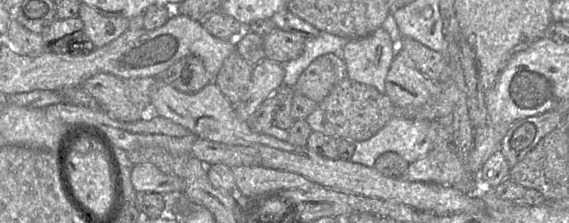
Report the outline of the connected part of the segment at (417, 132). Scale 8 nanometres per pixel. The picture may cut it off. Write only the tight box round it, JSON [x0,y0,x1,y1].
[351,117,437,167]

